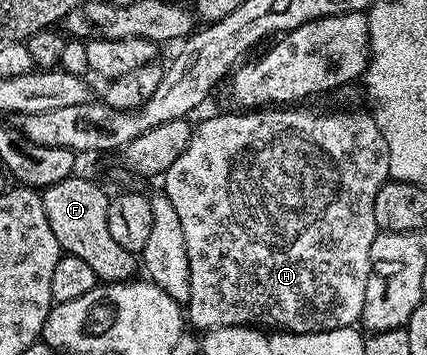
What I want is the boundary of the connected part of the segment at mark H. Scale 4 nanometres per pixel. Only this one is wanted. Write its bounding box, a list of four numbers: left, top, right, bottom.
[164,107,390,333]

